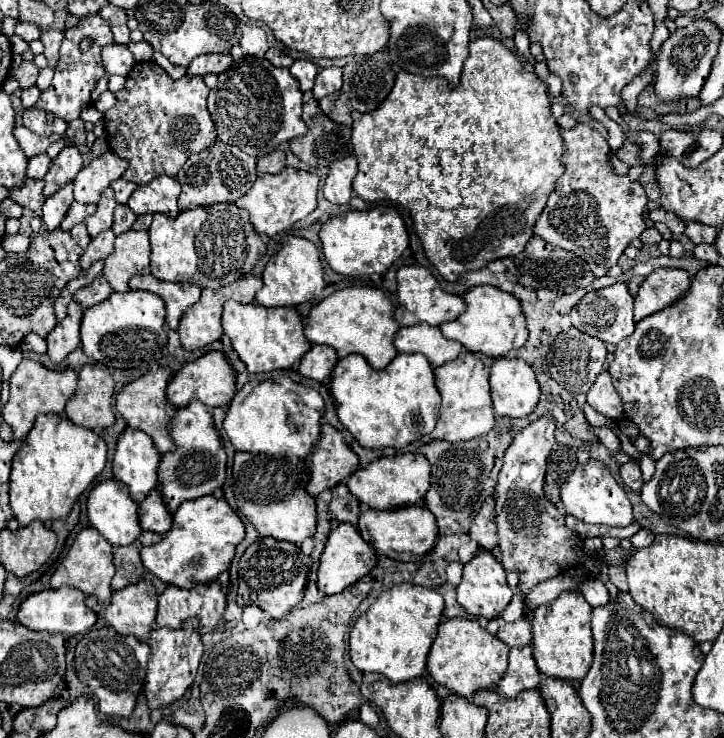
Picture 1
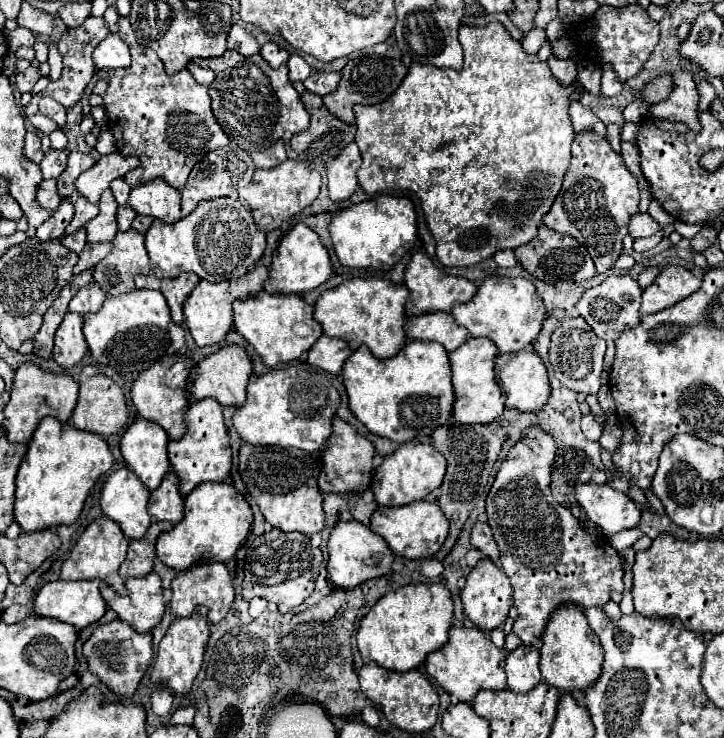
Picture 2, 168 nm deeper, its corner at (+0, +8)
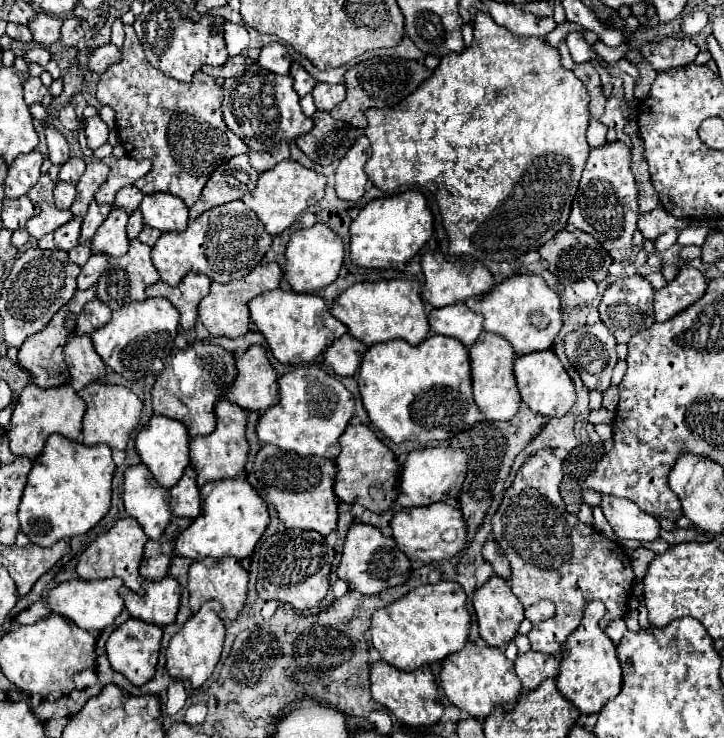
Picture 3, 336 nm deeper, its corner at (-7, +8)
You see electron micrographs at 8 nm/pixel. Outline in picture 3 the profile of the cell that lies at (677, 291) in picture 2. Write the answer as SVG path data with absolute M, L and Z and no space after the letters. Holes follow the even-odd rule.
M684 265L674 281L670 281L668 285L664 285L654 293L656 321L668 321L682 309L696 303L704 295L706 287L708 287L706 277L698 269Z

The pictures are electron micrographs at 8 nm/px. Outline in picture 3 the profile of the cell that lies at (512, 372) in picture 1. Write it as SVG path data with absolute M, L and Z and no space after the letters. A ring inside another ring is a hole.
M552 349L520 355L514 361L514 377L516 377L522 401L534 413L540 413L546 417L562 417L574 405L574 383Z

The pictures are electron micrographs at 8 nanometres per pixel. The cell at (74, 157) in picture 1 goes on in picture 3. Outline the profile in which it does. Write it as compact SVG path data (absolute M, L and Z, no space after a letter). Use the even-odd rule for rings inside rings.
M94 161L94 163L88 163L86 165L84 175L76 183L76 199L74 199L74 205L70 207L70 211L76 217L84 217L86 215L86 209L88 209L90 201L94 199L94 193L98 191L98 187L108 177L108 171L110 171L110 167L106 163L102 163L102 161Z

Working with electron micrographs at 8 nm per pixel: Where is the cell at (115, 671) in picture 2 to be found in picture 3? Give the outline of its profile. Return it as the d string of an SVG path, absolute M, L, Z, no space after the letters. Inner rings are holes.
M128 619L106 641L108 661L110 661L112 669L122 673L132 685L142 687L154 675L154 669L158 663L158 653L160 653L160 641L162 641L162 627L152 625L152 623L144 623L140 619Z

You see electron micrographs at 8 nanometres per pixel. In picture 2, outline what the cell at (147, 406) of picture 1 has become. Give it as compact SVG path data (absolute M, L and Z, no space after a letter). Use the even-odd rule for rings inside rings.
M163 355L161 361L151 365L147 371L139 375L139 379L133 383L131 397L139 411L139 417L155 421L161 425L171 439L181 439L187 433L187 425L183 421L185 411L189 409L189 393L187 393L187 379L191 373L191 367L195 363L181 355Z

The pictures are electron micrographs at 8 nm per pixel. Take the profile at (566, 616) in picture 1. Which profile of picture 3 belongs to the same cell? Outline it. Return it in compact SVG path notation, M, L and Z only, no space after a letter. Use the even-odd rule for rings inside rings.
M590 602L584 609L584 617L578 629L566 639L566 649L562 649L560 657L560 671L556 677L558 691L582 713L600 713L606 701L620 693L622 685L622 669L616 659L616 647L599 627L599 620L605 613L602 602Z

